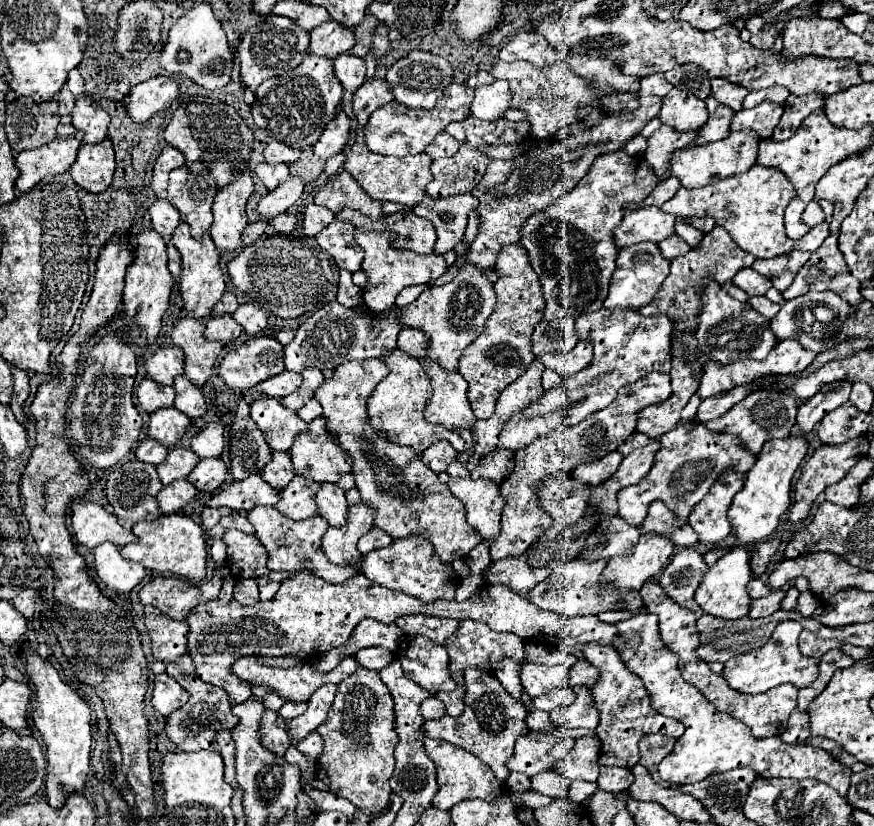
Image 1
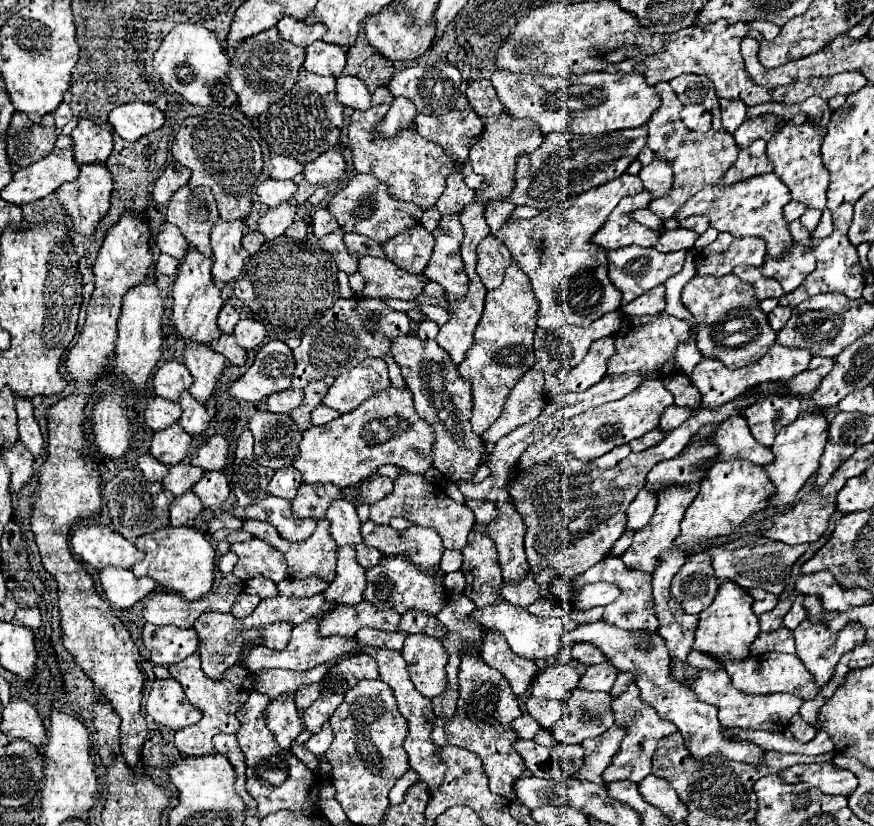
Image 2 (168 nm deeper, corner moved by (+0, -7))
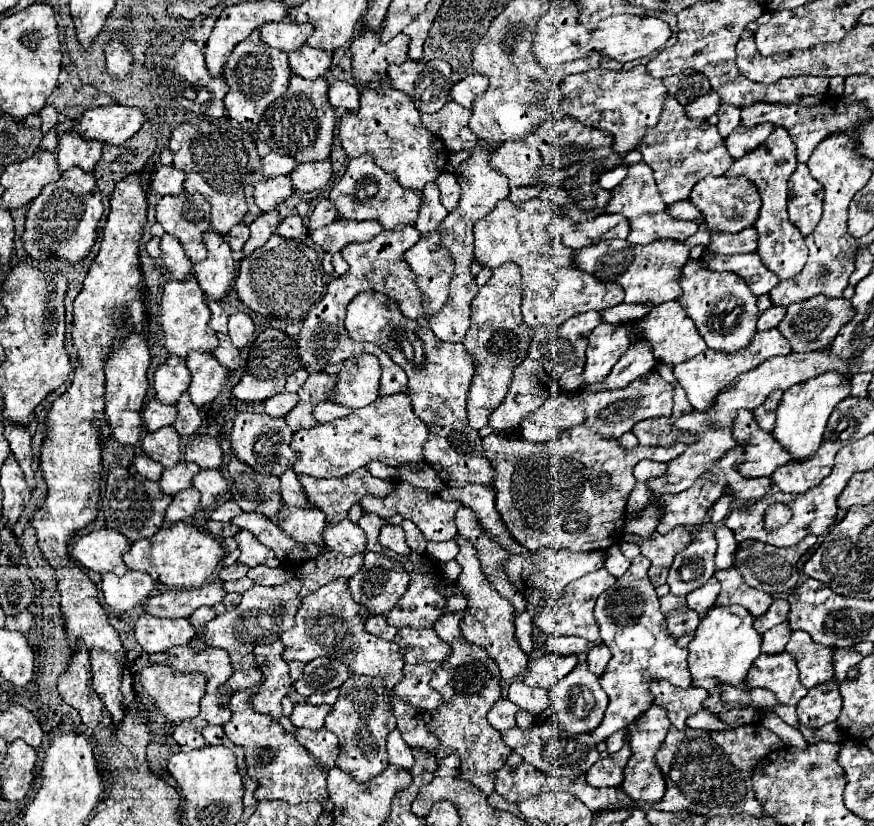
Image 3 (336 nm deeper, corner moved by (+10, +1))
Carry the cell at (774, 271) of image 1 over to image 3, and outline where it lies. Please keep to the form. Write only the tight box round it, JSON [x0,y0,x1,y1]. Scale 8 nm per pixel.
[726,126,808,280]

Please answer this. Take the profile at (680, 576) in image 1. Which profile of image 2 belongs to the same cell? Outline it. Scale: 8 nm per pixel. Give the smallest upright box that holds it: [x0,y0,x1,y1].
[672,552,718,614]

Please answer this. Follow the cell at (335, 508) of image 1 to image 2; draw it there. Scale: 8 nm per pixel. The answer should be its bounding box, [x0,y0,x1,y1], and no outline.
[326,500,362,546]

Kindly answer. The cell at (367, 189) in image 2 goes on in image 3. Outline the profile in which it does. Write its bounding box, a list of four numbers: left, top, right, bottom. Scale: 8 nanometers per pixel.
[330,154,422,230]

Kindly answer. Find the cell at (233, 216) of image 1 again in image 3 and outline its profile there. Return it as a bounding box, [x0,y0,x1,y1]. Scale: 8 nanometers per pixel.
[192,230,236,300]

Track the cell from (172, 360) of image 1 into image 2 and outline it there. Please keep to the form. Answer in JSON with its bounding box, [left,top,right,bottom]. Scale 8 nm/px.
[154,362,194,400]

